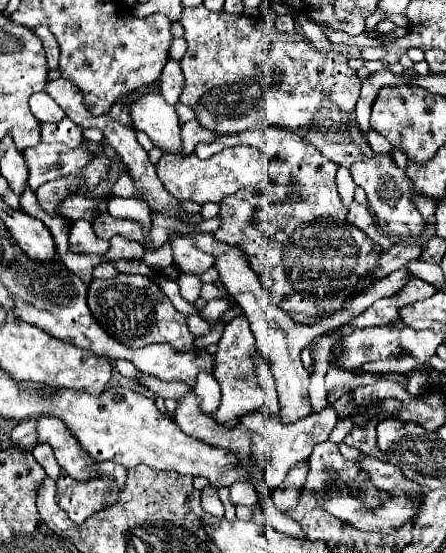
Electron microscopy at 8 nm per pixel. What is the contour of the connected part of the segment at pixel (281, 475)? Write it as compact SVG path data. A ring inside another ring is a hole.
M330 407L330 409L322 411L322 413L312 413L312 415L304 417L304 419L300 419L300 421L296 421L294 425L288 425L288 429L284 429L284 423L280 419L266 419L260 411L254 411L250 415L244 415L240 419L240 423L244 423L250 431L256 431L256 433L264 435L268 439L270 447L272 447L272 467L265 473L265 486L262 486L257 491L258 497L260 497L262 494L274 492L282 481L284 481L286 473L288 473L288 469L292 465L296 465L302 459L308 459L310 453L312 453L312 449L314 449L314 445L318 445L318 443L322 443L322 441L328 439L330 431L336 425L336 413Z

